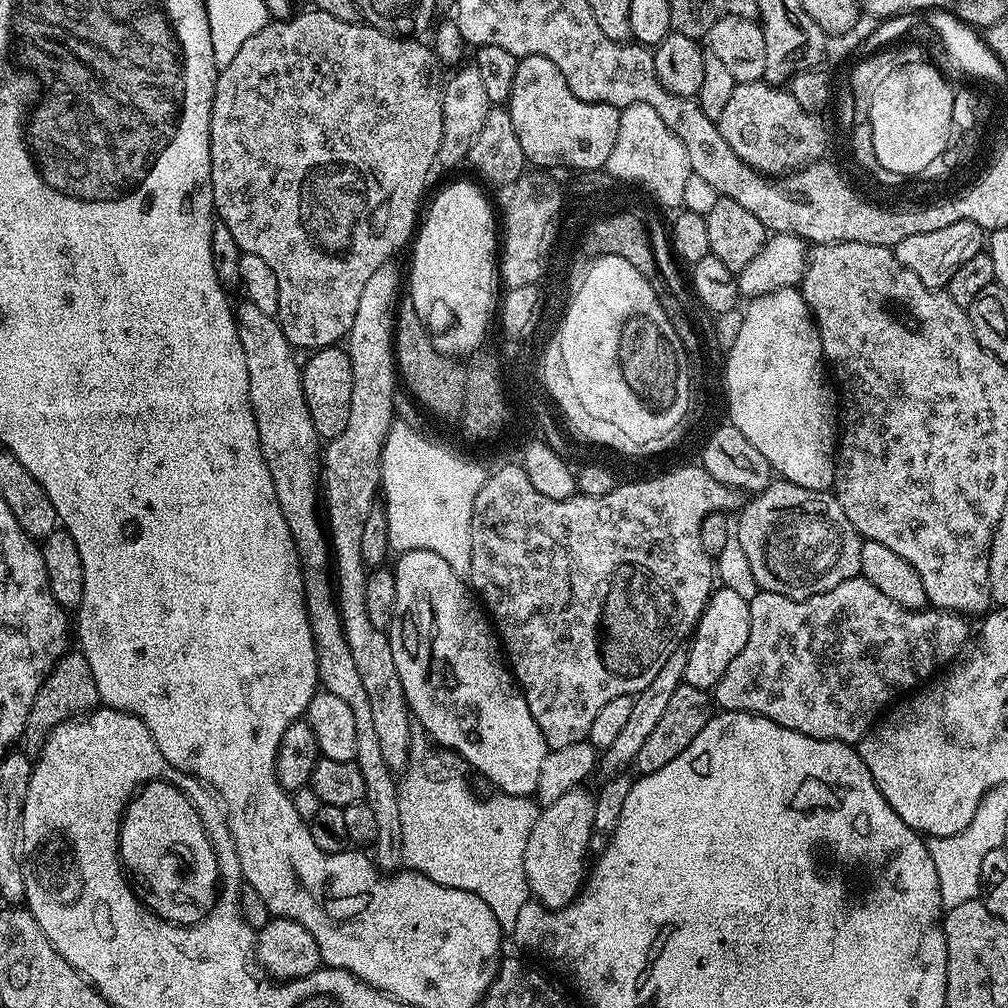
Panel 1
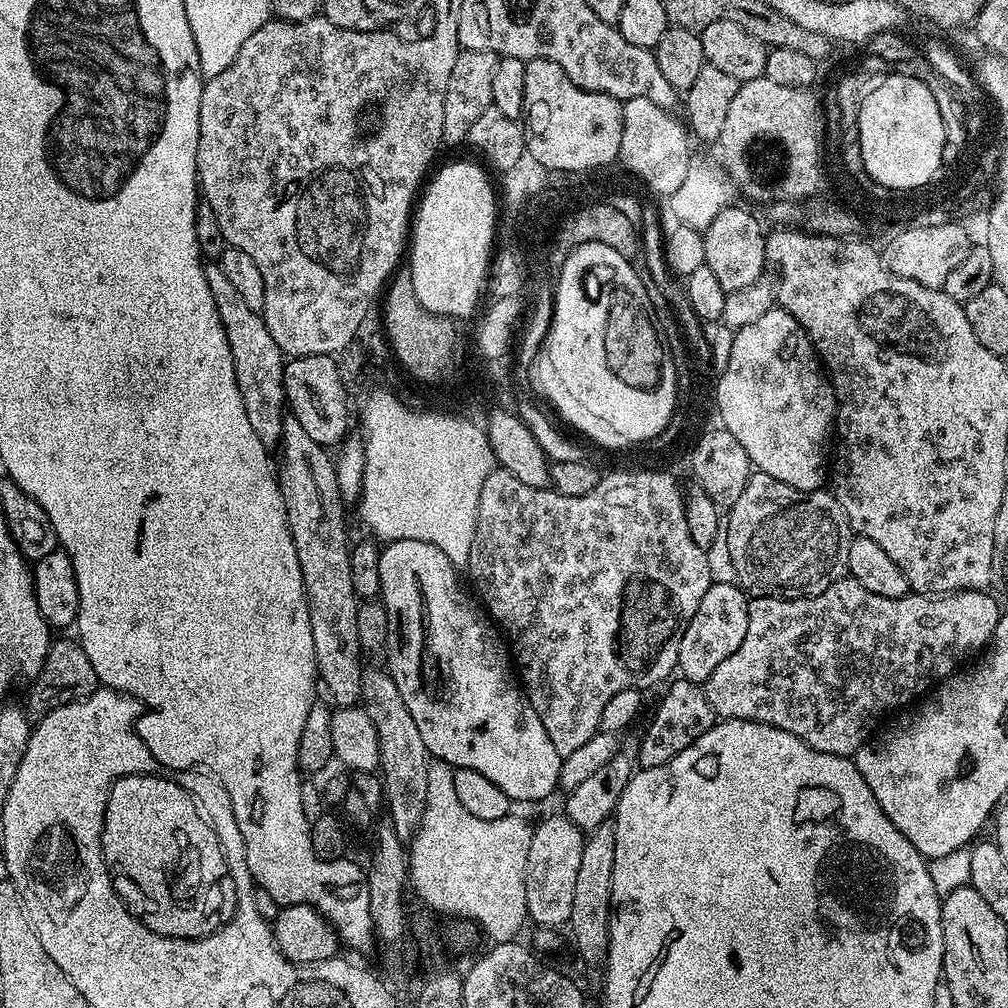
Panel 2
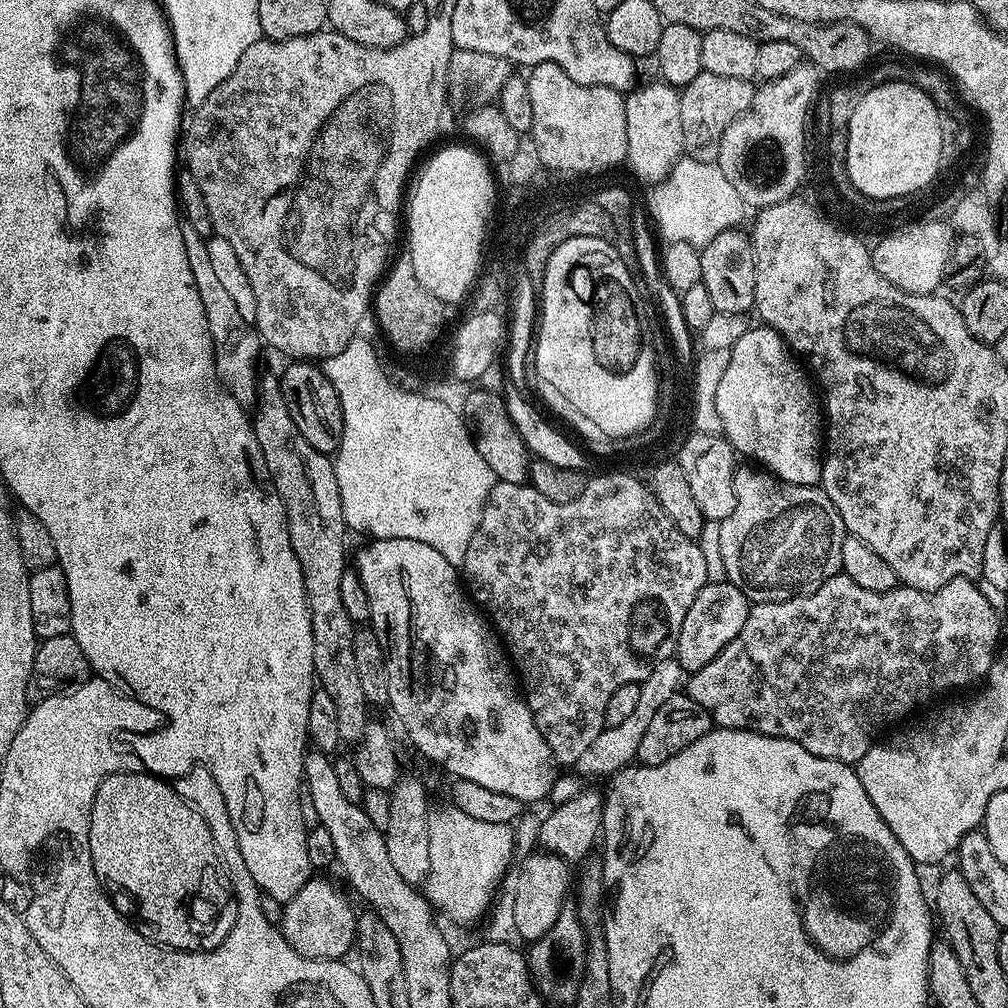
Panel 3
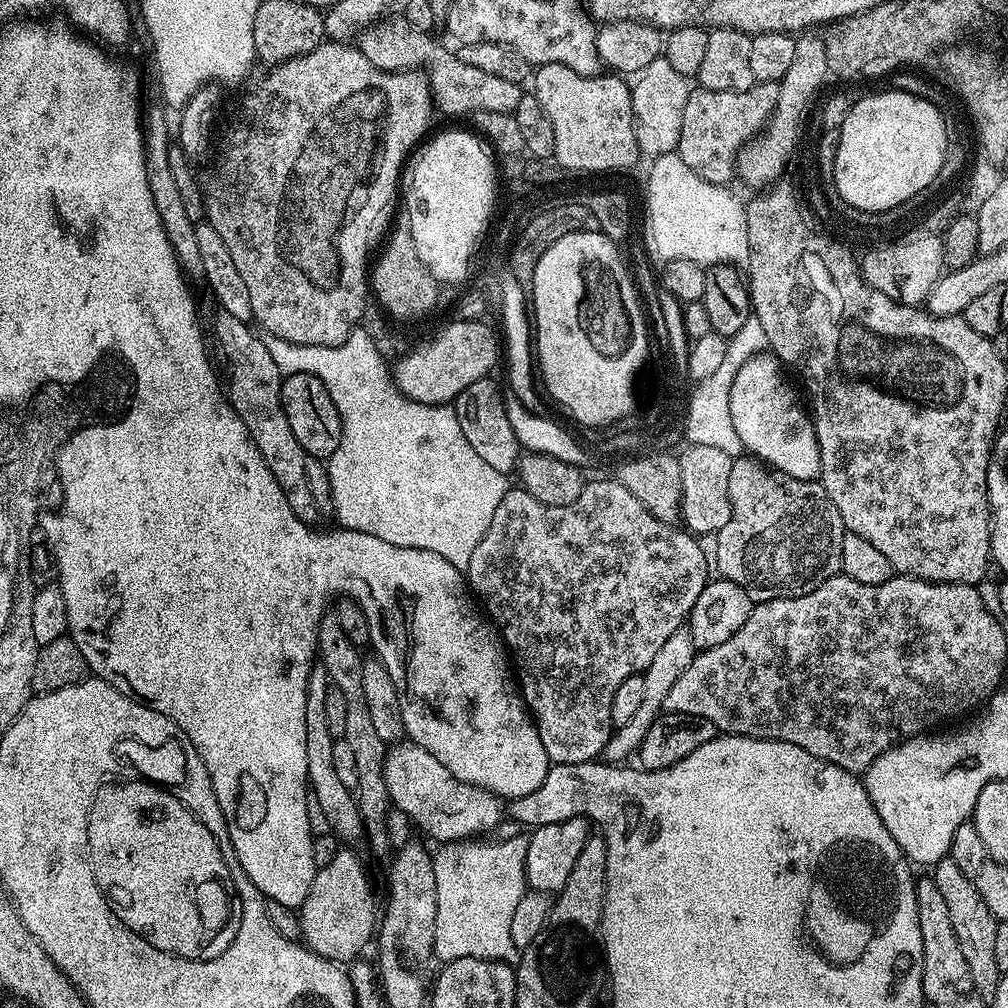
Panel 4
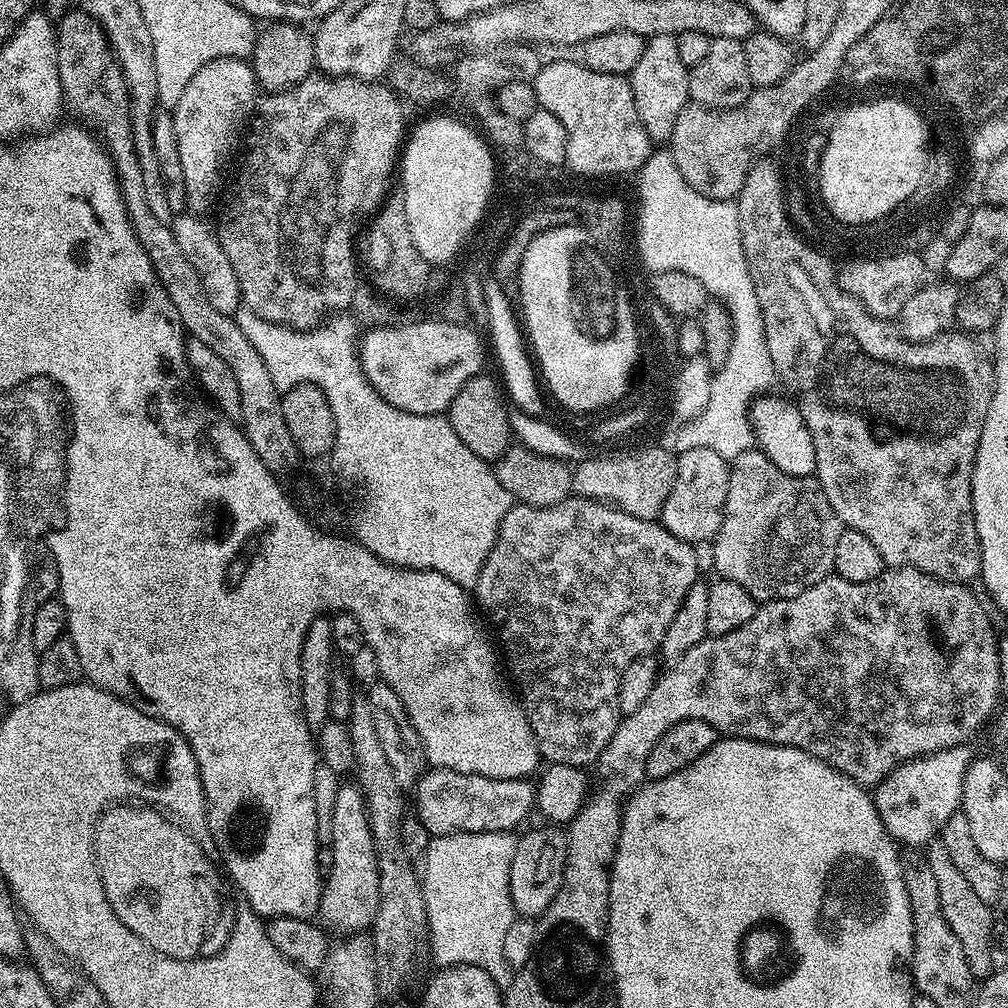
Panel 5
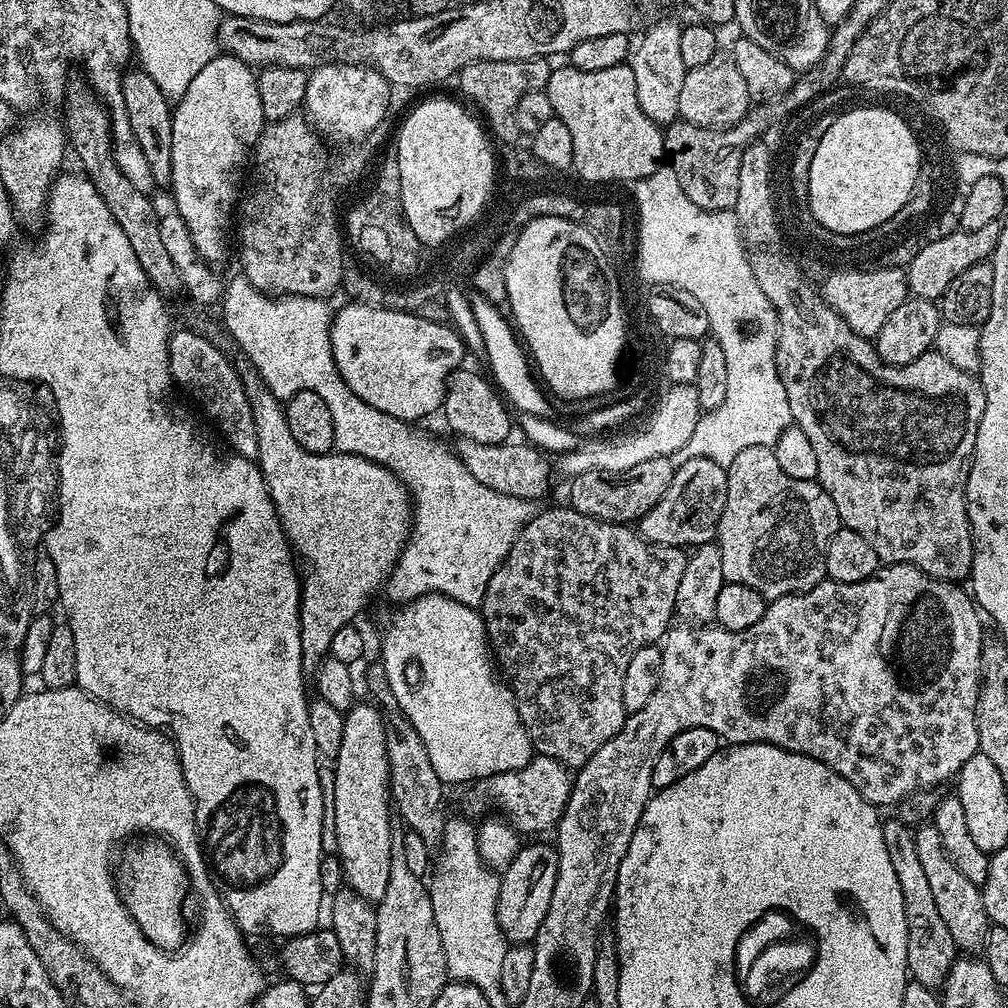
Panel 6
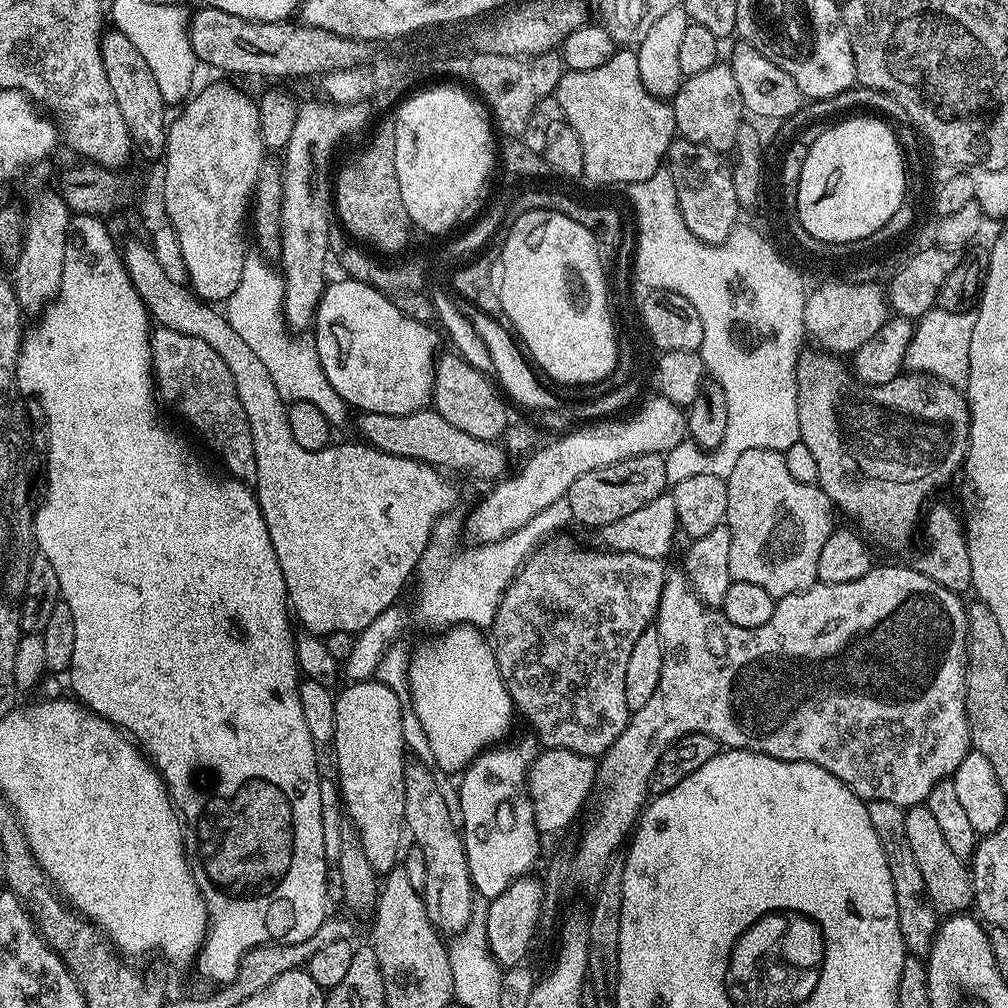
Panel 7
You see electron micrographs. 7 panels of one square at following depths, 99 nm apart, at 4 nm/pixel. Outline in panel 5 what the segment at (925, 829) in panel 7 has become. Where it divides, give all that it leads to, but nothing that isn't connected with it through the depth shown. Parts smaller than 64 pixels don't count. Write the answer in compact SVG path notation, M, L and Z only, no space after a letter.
M939 842L927 845L926 855L930 862L930 871L935 875L938 885L938 898L942 901L942 914L946 914L946 922L950 922L950 930L958 937L958 943L962 945L962 951L966 954L966 962L970 966L970 974L973 978L984 978L993 971L990 962L990 934L994 917L993 909L966 882L966 877L961 874L950 859L950 853L946 846Z

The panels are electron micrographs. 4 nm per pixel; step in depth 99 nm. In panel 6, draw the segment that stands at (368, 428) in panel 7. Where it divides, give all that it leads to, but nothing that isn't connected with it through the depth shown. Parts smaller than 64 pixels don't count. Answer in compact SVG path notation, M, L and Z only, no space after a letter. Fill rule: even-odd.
M463 438L457 439L454 451L460 461L482 482L482 486L490 486L490 490L498 490L498 494L506 494L514 498L522 498L533 502L539 501L539 496L548 492L548 483L554 477L554 468L549 457L537 447L528 442L522 444L483 444ZM548 460L549 464L548 464Z

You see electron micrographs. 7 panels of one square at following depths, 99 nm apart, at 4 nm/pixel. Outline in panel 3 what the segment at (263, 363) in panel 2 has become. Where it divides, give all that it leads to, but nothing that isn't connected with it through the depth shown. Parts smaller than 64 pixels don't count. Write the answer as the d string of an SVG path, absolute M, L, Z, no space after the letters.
M190 227L184 228L184 246L186 248L186 258L190 258L190 274L194 274L194 286L198 286L198 298L202 298L202 310L206 310L206 322L210 326L210 338L212 339L212 349L216 359L216 373L222 382L222 386L234 397L245 410L251 409L255 405L258 395L258 371L256 372L256 359L260 356L262 341L253 325L248 324L242 314L238 314L238 306L234 306L234 301L219 282L218 277L210 262L210 250L205 237L200 236Z

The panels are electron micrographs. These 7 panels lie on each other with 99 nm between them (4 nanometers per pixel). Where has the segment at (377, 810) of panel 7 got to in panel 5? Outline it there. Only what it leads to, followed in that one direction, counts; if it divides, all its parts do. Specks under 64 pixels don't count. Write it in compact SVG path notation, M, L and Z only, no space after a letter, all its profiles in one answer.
M341 783L334 798L334 816L331 823L333 840L330 847L334 866L320 889L319 919L325 929L339 934L360 934L371 929L378 914L378 858L368 821L368 807L359 783Z

